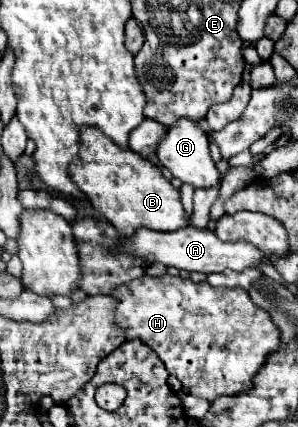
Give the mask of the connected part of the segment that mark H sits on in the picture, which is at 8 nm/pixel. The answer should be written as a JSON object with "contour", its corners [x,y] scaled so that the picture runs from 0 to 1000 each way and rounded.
{"contour":[[[480,644],[460,658],[393,667],[372,681],[372,696],[393,700],[386,756],[419,775],[426,794],[466,789],[500,808],[554,850],[560,869],[587,878],[641,925],[681,934],[728,934],[742,925],[782,925],[809,911],[836,911],[856,874],[889,855],[896,827],[943,803],[943,775],[916,756],[909,738],[862,719],[822,677],[789,672],[708,672],[701,663],[648,663],[621,649],[540,644],[500,649]]]}

